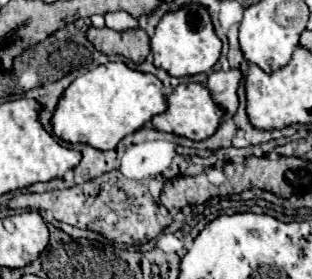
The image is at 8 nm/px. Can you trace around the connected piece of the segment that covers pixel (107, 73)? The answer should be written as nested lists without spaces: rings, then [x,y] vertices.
[[[108,62],[78,76],[66,88],[52,118],[52,126],[54,134],[66,142],[84,142],[98,150],[112,150],[124,136],[140,130],[152,116],[166,108],[164,84],[154,74],[128,68],[124,62]]]

